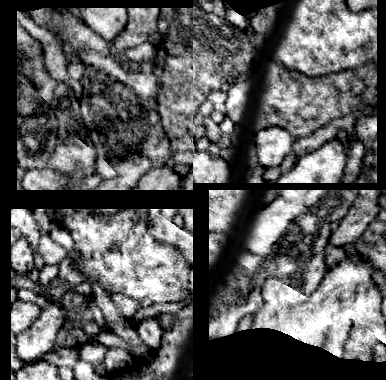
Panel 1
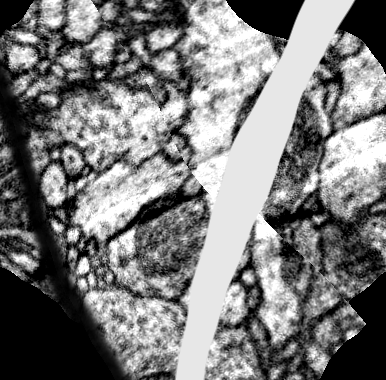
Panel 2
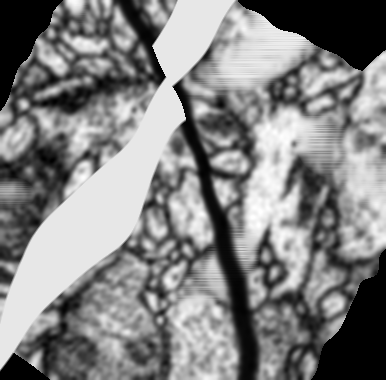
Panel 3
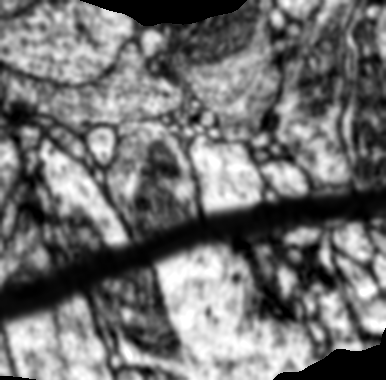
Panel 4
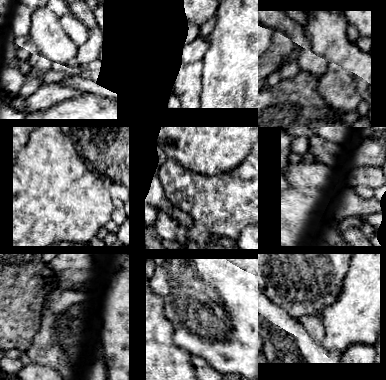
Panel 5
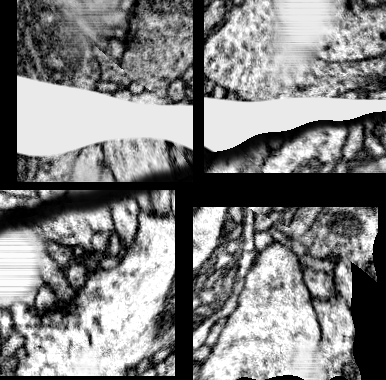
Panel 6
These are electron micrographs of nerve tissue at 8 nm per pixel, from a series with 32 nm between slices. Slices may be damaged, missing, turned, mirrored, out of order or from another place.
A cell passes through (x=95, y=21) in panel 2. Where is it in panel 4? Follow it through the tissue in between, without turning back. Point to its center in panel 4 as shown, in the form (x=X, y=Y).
(x=366, y=286)

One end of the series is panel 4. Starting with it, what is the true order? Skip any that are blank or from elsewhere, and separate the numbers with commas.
4, 6, 1, 2, 5, 3

